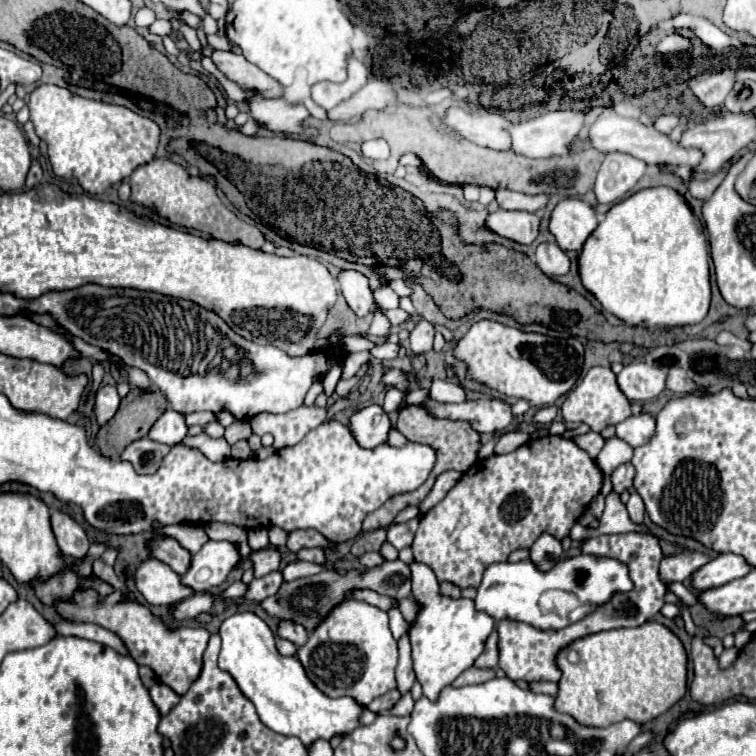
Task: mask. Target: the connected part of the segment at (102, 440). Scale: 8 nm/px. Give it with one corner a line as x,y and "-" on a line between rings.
132,388
132,390
128,392
128,396
122,398
122,404
120,404
116,416
114,416
108,424
104,424
104,426
100,428
100,432
98,432
98,436
96,436
96,442
98,442
100,450
102,450
106,456
118,458
118,456
122,454
122,450
124,450
130,442
148,436
152,424
164,414
166,408
168,408
168,400
164,400
164,394
162,394
162,392
150,390
150,394
148,394
148,392
140,390
140,388

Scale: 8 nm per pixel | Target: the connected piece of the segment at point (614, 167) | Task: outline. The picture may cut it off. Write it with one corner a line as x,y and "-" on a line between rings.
622,152
606,154
594,188
598,202
612,204
622,200
632,190
632,186
644,176
644,172
646,172
646,162
630,154

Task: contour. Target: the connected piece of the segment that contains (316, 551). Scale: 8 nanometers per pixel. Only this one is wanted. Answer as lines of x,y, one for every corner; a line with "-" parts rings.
302,548
300,552
296,552
296,558
306,560
306,562
314,562
314,564
324,564
326,562
324,548

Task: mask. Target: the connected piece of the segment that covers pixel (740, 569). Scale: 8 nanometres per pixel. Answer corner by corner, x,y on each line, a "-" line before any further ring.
718,554
716,558
712,558
712,562
702,566
694,574
694,586
700,590
720,588
732,580
738,580
740,576
746,576
748,572
752,572
752,568
754,566
750,566
742,556

